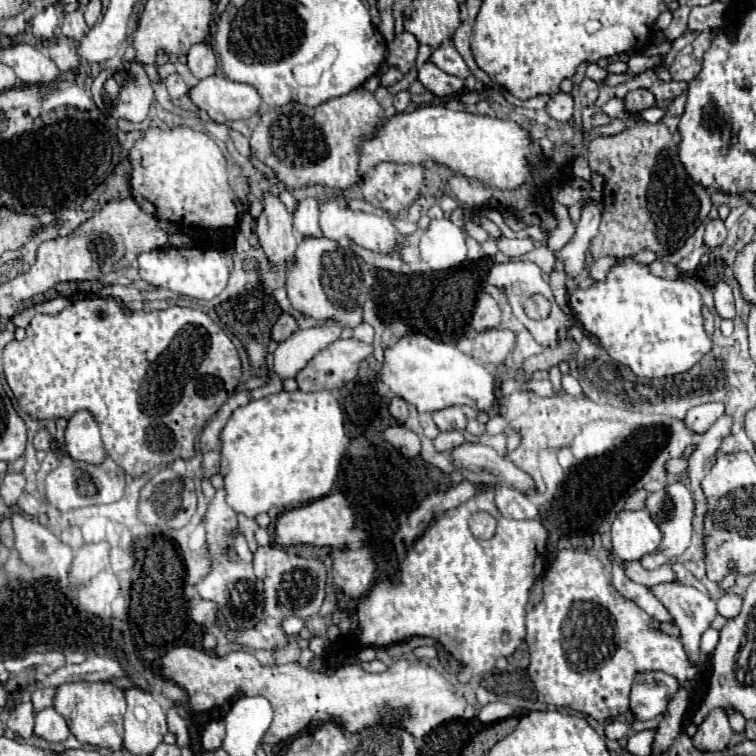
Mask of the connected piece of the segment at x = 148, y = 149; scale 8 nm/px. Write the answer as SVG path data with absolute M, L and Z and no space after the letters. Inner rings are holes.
M190 127L148 129L144 137L134 143L134 149L130 151L130 163L132 163L132 179L130 179L132 197L148 215L164 221L174 221L182 225L200 225L208 229L236 225L238 209L234 205L228 183L224 183L226 171L212 169L212 139L206 133L194 131Z

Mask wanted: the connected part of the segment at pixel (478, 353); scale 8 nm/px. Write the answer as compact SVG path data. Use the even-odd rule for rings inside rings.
M490 329L484 333L478 333L472 339L474 345L474 357L478 357L484 365L502 365L512 351L516 343L516 333L512 329Z

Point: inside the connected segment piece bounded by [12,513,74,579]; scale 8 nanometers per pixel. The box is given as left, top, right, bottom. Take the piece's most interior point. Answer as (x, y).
(37, 546)

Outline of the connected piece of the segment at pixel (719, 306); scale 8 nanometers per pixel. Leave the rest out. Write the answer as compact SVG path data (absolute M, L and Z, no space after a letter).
M720 281L716 287L714 287L714 309L720 317L728 317L732 319L736 315L736 307L734 307L734 293L732 293L732 287L724 281Z

